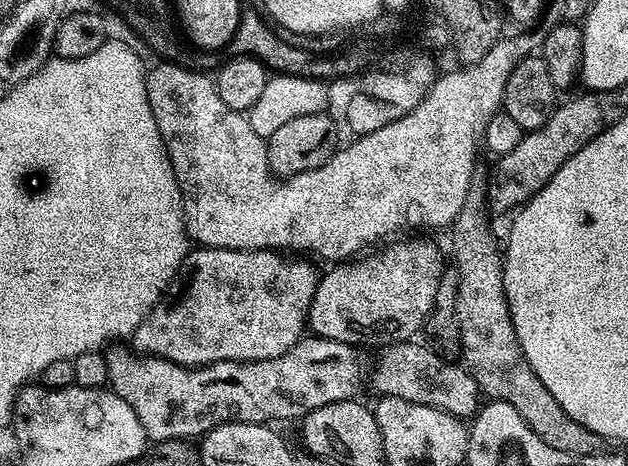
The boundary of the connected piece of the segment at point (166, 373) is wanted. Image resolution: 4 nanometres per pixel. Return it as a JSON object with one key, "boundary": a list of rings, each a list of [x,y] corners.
{"boundary":[[[304,336],[293,346],[288,348],[288,352],[284,352],[284,356],[276,356],[275,358],[269,358],[268,360],[256,360],[255,362],[213,362],[211,366],[195,366],[193,368],[188,366],[177,366],[174,362],[169,362],[163,358],[152,358],[149,356],[139,356],[129,349],[126,350],[114,350],[118,348],[110,348],[105,351],[106,363],[108,364],[108,376],[110,377],[108,386],[109,389],[113,390],[115,394],[119,394],[128,404],[128,408],[132,408],[132,412],[136,412],[136,416],[140,420],[142,427],[146,432],[147,439],[153,440],[155,443],[159,442],[177,442],[179,440],[198,440],[201,439],[213,426],[222,426],[226,422],[261,422],[263,424],[278,424],[274,422],[290,422],[295,418],[295,420],[301,420],[306,417],[306,415],[311,414],[316,408],[324,408],[324,404],[336,404],[337,402],[349,402],[351,400],[357,399],[359,397],[358,389],[362,386],[362,358],[358,355],[359,351],[355,347],[351,346],[348,342],[337,342],[336,340],[328,340],[327,338],[320,338],[317,336]]]}

